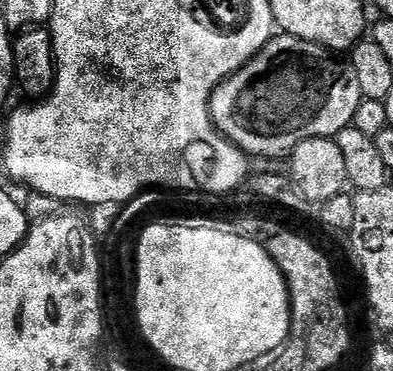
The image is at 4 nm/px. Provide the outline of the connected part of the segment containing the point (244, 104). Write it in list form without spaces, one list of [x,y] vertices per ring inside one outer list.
[[[278,33],[239,72],[218,86],[209,105],[217,131],[231,144],[249,155],[250,159],[281,158],[292,155],[303,140],[336,139],[343,128],[353,124],[355,112],[362,102],[359,76],[355,76],[352,61],[335,56],[334,51],[313,42],[299,40],[290,34]]]

